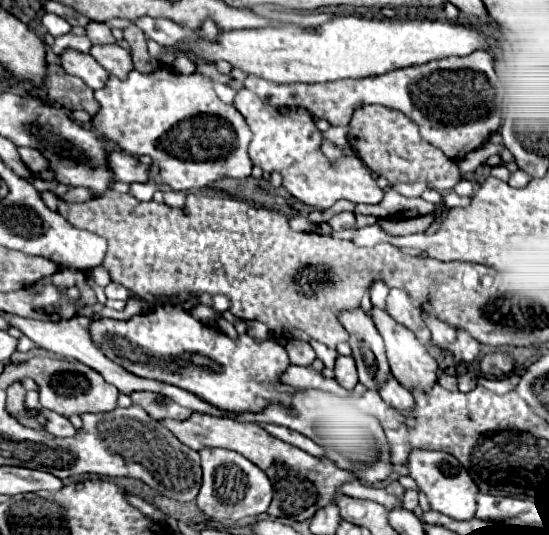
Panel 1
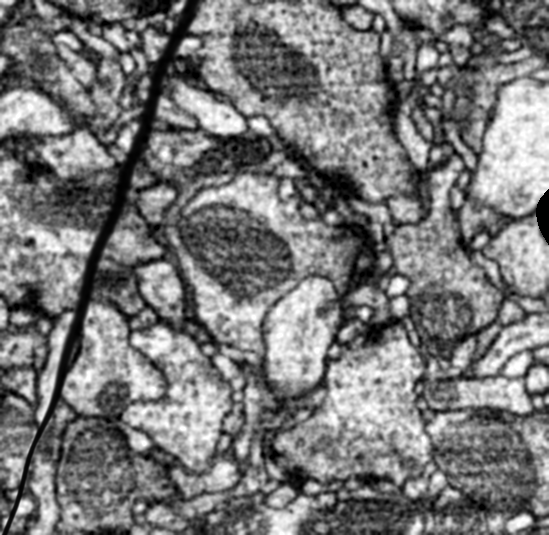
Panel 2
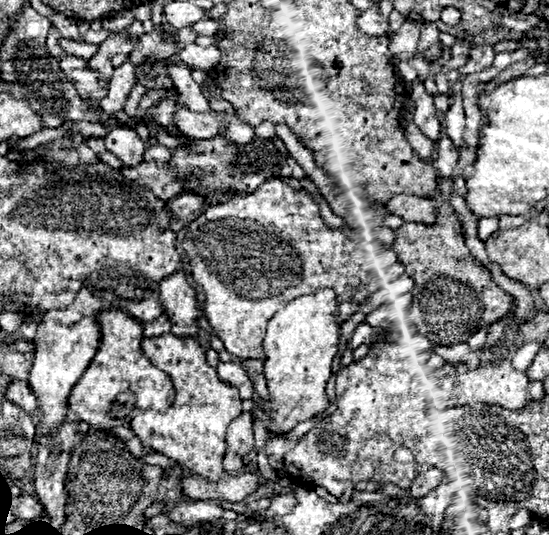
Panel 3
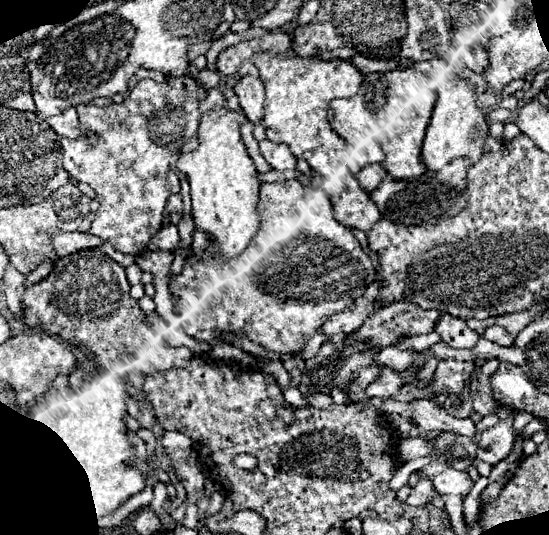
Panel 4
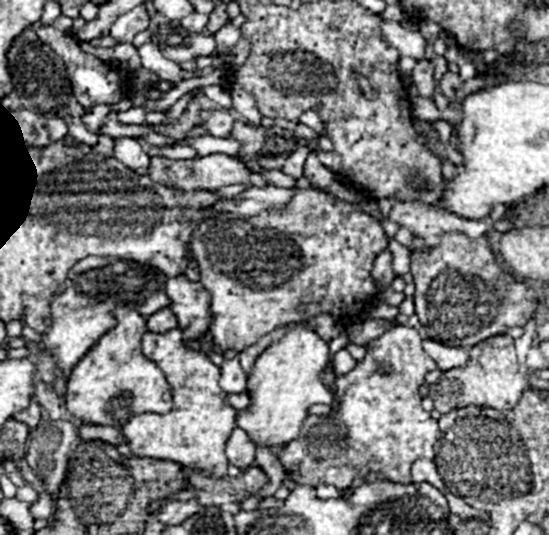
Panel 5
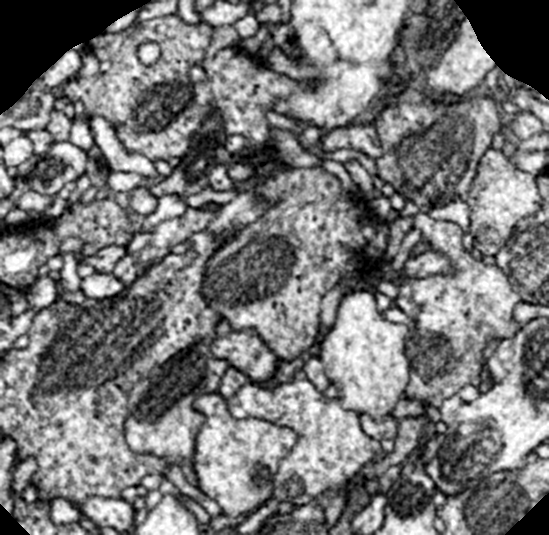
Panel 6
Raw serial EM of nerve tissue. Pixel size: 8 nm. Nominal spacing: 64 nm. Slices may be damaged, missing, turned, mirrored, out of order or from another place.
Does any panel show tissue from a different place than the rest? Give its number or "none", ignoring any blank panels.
1

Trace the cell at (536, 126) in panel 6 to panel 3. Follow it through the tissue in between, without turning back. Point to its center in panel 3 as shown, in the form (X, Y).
(544, 365)

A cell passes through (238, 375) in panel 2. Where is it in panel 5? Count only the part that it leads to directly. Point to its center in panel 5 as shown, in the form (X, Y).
(232, 380)

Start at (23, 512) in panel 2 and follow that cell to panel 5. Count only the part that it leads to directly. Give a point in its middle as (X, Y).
(28, 494)

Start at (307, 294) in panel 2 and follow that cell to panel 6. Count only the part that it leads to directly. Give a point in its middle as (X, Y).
(363, 356)

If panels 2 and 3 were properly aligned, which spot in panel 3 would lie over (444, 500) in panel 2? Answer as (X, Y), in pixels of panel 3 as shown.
(451, 505)

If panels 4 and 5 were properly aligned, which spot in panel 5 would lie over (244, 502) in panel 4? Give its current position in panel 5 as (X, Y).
(381, 52)

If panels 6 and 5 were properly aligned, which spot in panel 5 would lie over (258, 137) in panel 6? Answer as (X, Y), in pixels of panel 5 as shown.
(353, 162)

